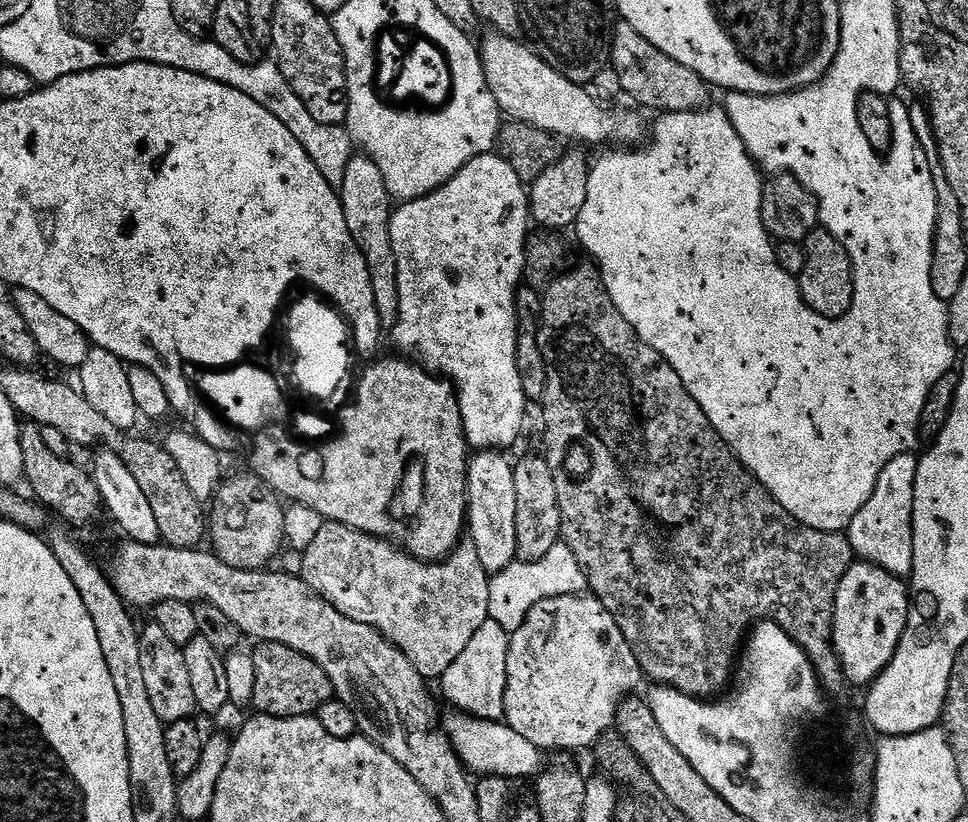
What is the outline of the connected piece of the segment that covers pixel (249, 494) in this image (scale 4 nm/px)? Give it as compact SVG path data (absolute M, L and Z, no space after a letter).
M254 474L247 475L225 479L215 493L213 508L210 508L210 540L212 536L211 547L226 566L259 572L271 565L268 563L279 554L280 547L285 547L286 508L267 482Z

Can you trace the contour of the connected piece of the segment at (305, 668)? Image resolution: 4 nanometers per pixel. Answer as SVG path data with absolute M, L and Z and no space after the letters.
M269 640L259 641L254 647L252 656L256 665L256 688L252 706L257 713L274 717L315 715L321 706L335 697L329 675L308 655L284 643Z

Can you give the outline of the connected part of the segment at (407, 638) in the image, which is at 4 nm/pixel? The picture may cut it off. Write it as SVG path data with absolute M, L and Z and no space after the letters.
M326 522L322 526L322 530L318 533L318 538L310 543L308 549L304 553L304 570L302 578L318 595L337 608L342 614L346 614L350 618L354 618L358 622L366 622L366 626L374 626L377 628L388 640L397 644L406 656L410 658L410 662L414 662L414 666L425 678L442 678L446 674L446 670L450 670L450 666L454 666L454 662L458 659L458 654L462 654L462 650L466 650L466 646L470 646L470 640L474 638L474 634L478 634L478 630L490 618L488 611L490 610L490 586L492 581L490 574L482 566L482 558L478 556L478 550L475 543L464 542L460 547L443 562L429 562L426 560L418 560L411 553L404 551L403 548L397 546L393 541L381 540L379 536L371 536L365 532L354 530L345 524L333 524Z

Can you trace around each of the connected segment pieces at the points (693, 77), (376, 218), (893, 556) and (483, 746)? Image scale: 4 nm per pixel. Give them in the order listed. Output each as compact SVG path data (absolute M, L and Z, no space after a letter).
M617 23L612 43L611 67L616 68L616 76L625 94L633 96L638 103L648 108L657 108L657 113L697 112L700 108L709 107L709 84L697 72L682 66L682 62L674 62L670 54L662 54L662 50L642 38L634 26Z
M368 154L353 155L350 166L346 168L346 178L339 184L338 191L350 232L360 249L364 251L364 257L368 262L374 286L374 302L380 315L381 325L390 330L396 324L400 313L398 262L390 242L390 222L394 211L394 198L388 192L382 170Z
M912 452L890 458L878 478L874 494L854 514L848 524L846 535L852 551L861 561L876 564L901 578L911 577L915 569L914 542L916 541L916 479L919 459Z
M459 710L450 712L449 716L447 713L443 717L442 726L469 773L480 778L490 776L532 778L541 771L541 749L536 748L534 742L528 742L526 738L522 738L522 734L518 734L518 730L511 728L508 723L499 720L479 720L477 716L470 716L467 712Z

